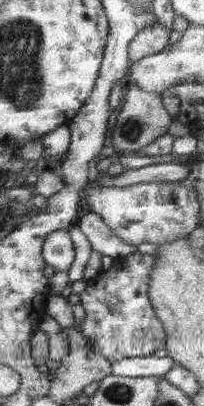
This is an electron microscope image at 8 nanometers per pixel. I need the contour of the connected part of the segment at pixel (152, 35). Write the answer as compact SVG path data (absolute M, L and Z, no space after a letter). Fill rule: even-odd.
M160 24L143 28L129 46L129 59L136 63L165 50L172 29Z

